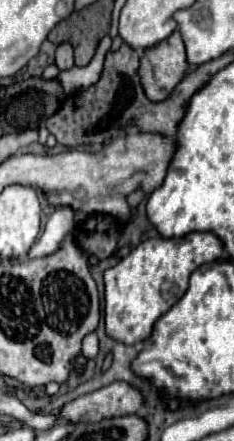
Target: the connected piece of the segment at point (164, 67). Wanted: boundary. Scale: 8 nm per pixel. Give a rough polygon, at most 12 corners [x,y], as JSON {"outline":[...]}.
{"outline":[[178,31],[148,47],[140,83],[150,101],[164,101],[186,75]]}

